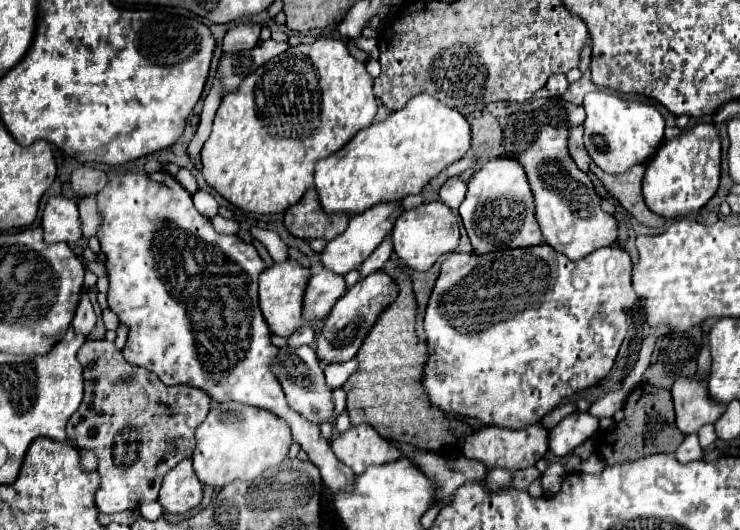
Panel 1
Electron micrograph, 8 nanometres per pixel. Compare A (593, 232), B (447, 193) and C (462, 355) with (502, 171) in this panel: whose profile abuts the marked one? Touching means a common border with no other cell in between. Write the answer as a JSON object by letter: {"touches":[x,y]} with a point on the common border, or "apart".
{"A":{"touches":[532,193]},"B":{"touches":[464,197]},"C":{"touches":[505,248]}}

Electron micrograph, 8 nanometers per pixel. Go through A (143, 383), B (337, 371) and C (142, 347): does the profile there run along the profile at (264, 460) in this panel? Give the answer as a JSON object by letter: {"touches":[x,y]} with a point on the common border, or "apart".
{"A":{"touches":[196,429]},"B":"apart","C":{"touches":[261,408]}}

